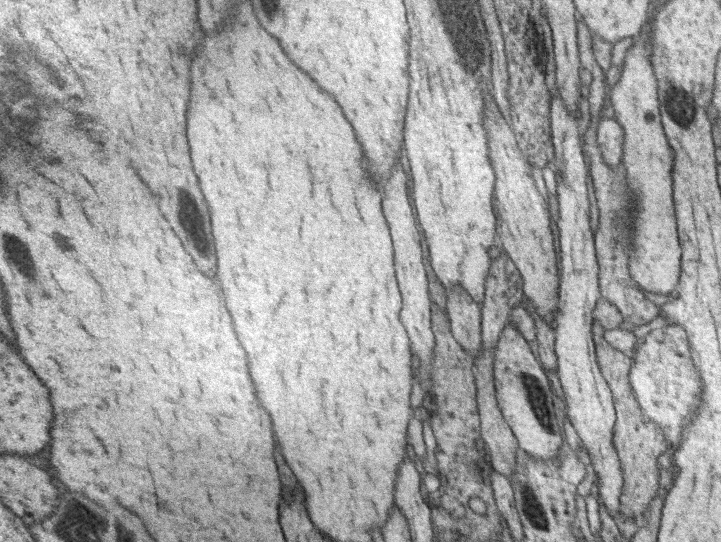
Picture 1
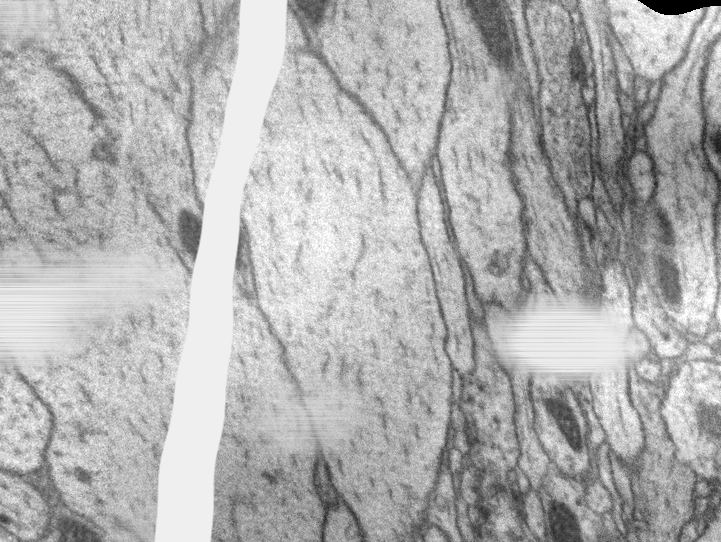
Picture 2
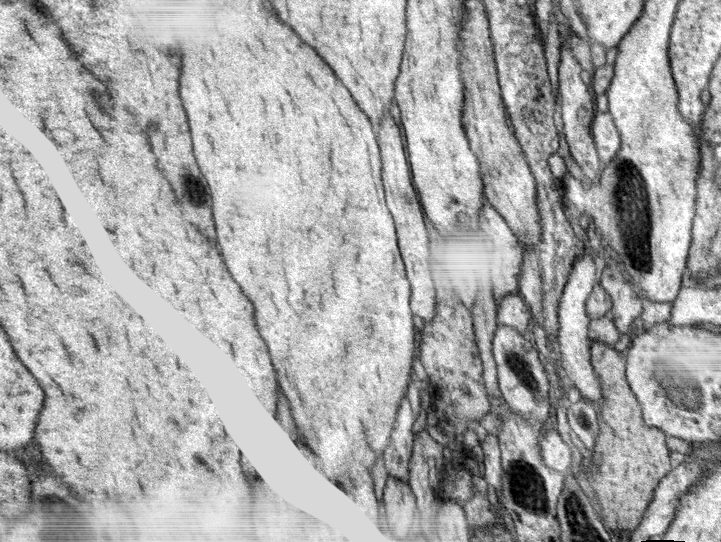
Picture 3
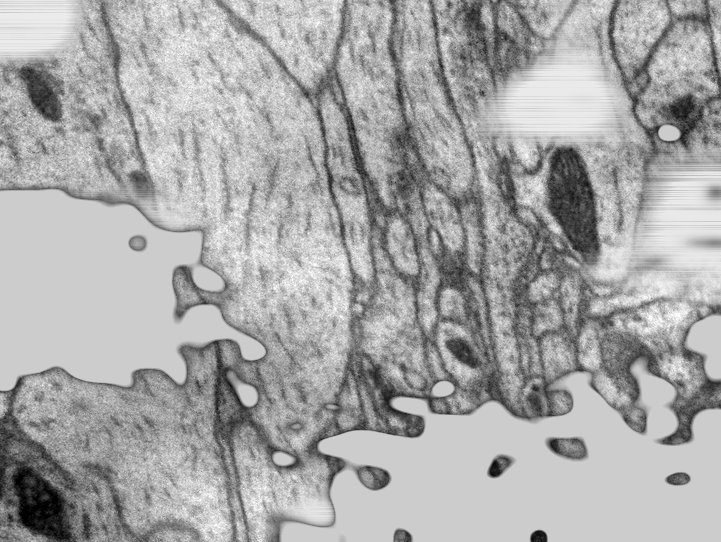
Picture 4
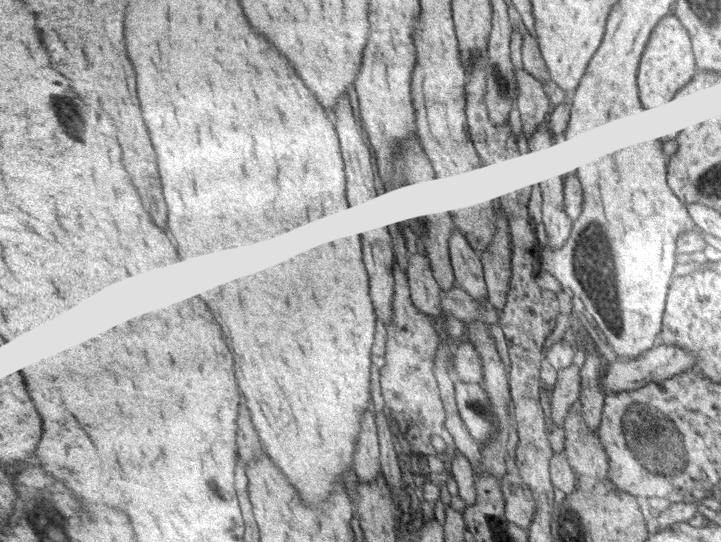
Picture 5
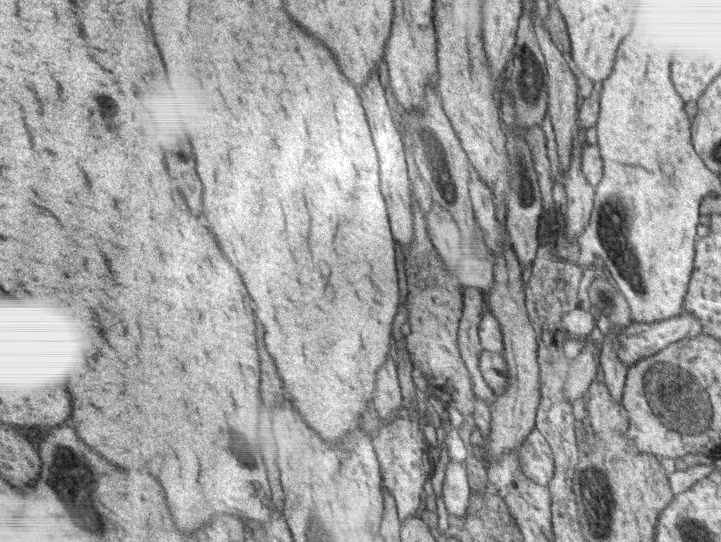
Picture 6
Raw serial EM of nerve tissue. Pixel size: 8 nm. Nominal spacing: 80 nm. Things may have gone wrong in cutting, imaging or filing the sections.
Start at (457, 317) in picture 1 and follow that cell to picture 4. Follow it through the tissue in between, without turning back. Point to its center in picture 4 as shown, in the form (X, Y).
(402, 245)

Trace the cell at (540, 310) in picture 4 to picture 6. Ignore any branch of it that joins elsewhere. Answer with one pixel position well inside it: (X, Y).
(585, 369)

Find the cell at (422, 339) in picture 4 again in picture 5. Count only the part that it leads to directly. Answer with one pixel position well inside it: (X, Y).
(409, 386)

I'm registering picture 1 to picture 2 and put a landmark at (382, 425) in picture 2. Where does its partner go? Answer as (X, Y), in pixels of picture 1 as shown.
(334, 395)

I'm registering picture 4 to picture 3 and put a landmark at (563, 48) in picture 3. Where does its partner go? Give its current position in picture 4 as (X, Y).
(509, 33)

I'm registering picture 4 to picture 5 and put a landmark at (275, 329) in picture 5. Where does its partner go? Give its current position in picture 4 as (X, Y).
(246, 271)

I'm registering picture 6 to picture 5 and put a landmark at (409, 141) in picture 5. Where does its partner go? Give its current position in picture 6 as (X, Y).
(446, 132)

